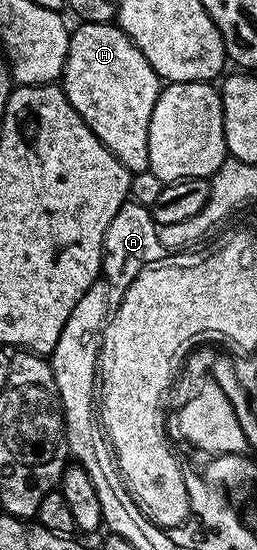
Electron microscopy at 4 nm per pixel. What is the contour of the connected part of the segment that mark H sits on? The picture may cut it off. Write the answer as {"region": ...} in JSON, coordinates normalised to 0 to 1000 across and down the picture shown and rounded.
{"region":[[[315,40],[307,47],[311,51],[304,51],[300,56],[292,51],[265,65],[265,95],[257,96],[249,135],[241,138],[245,169],[272,184],[272,191],[288,191],[288,198],[319,213],[319,220],[335,220],[335,227],[366,242],[366,249],[381,249],[381,256],[397,256],[397,264],[412,264],[412,271],[428,271],[428,278],[444,278],[444,285],[459,285],[459,293],[475,293],[475,300],[490,300],[498,311],[518,315],[572,311],[576,295],[584,293],[584,205],[599,205],[599,184],[615,184],[615,176],[623,175],[630,145],[619,136],[599,133],[584,111],[568,111],[568,104],[553,104],[545,91],[502,75],[490,67],[490,60],[447,40]]]}

